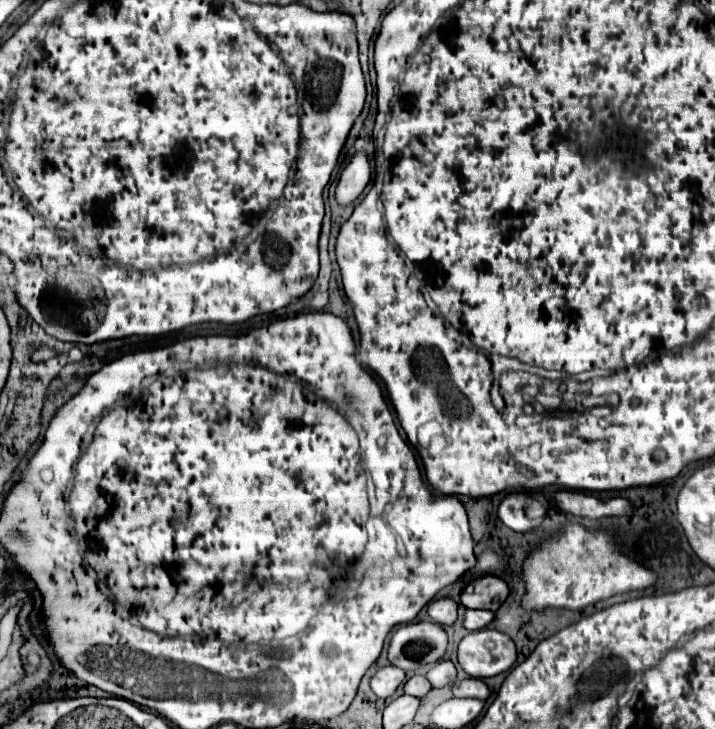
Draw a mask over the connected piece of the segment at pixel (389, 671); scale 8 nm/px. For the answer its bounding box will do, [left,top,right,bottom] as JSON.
[371,664,405,698]

